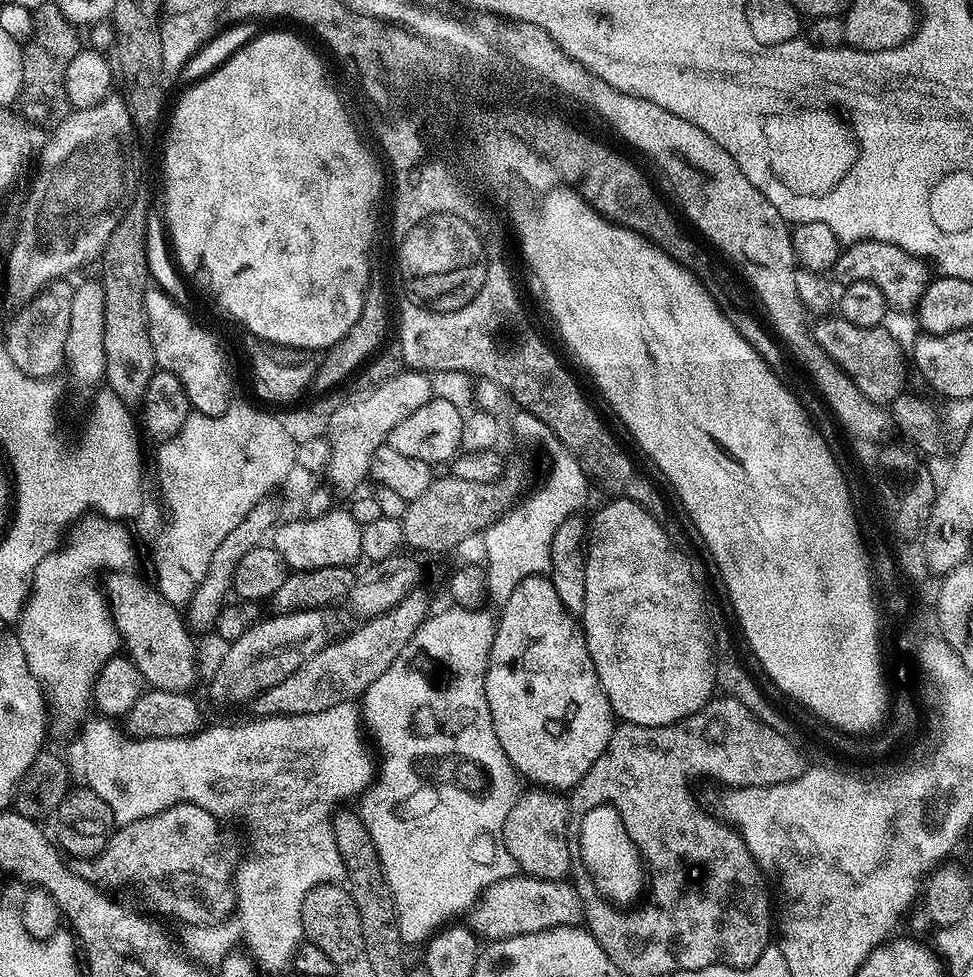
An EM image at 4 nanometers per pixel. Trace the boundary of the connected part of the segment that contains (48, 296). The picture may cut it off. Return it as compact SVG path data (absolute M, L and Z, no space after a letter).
M67 279L56 280L42 289L36 297L23 305L8 324L8 337L2 340L10 358L22 374L39 380L55 377L56 371L65 367L64 347L70 334L70 302L73 285Z

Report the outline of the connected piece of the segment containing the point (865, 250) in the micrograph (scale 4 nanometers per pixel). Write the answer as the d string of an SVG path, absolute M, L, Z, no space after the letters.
M863 240L857 244L847 245L836 260L834 276L841 285L852 284L855 280L870 282L882 290L889 309L895 312L908 312L919 305L922 294L928 288L929 265L919 256L912 256L893 244L877 240Z

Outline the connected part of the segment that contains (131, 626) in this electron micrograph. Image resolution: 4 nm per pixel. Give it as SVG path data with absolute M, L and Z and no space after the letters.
M116 572L108 579L106 592L112 610L113 620L120 632L121 641L128 651L145 683L151 688L166 690L167 693L189 693L196 680L196 646L181 611L160 595L157 589L150 584L144 584L140 579L132 576L130 572Z

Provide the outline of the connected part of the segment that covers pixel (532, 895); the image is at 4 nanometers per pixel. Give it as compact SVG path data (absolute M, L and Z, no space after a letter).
M517 874L502 882L494 882L494 886L481 893L467 913L466 924L481 941L495 942L551 928L570 928L579 925L585 915L583 912L580 896L568 882L539 880L533 876Z

